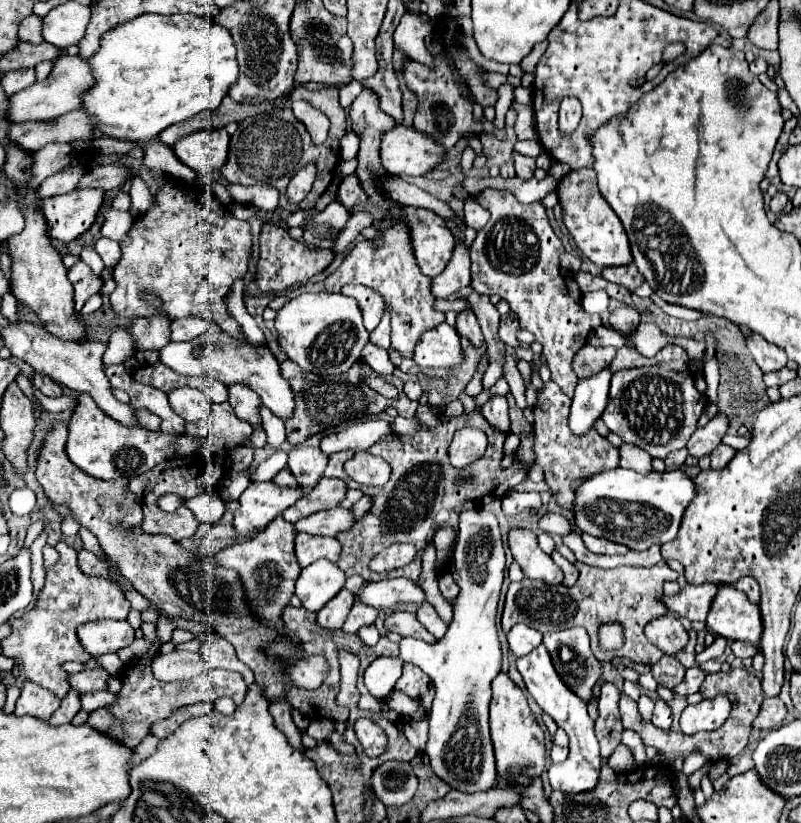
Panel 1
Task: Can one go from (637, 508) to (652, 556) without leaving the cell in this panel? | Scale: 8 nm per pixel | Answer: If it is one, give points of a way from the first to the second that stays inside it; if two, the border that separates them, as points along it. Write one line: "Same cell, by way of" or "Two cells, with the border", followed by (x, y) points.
Two cells, with the border (630, 551), (645, 551), (648, 550), (651, 546), (660, 545)

